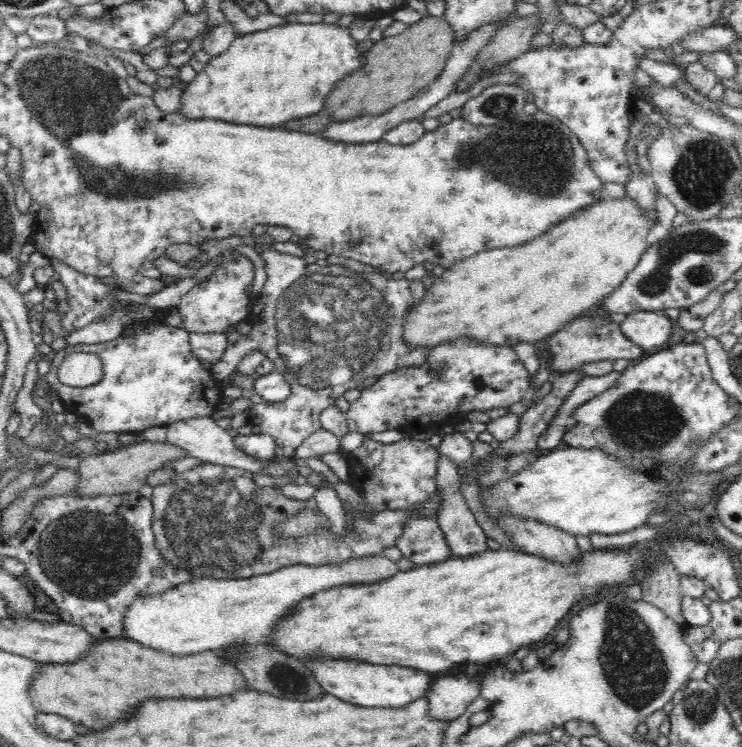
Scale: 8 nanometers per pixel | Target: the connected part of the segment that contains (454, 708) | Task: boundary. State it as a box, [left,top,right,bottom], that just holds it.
[428,674,481,721]

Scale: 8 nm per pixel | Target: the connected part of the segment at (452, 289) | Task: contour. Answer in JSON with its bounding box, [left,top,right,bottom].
[403,196,657,354]

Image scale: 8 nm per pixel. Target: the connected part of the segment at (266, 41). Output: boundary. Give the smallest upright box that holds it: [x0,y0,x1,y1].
[180,23,362,127]

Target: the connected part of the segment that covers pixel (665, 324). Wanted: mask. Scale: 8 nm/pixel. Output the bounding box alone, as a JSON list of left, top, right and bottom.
[620,311,675,350]

